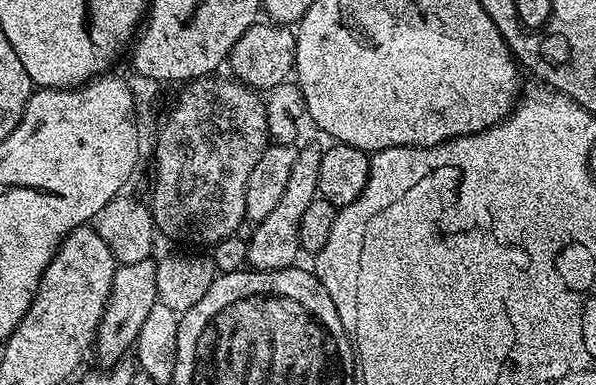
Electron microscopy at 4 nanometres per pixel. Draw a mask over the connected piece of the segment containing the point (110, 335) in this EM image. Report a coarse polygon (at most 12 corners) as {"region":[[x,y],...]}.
{"region":[[152,258],[120,264],[98,323],[98,364],[122,362],[157,302]]}

